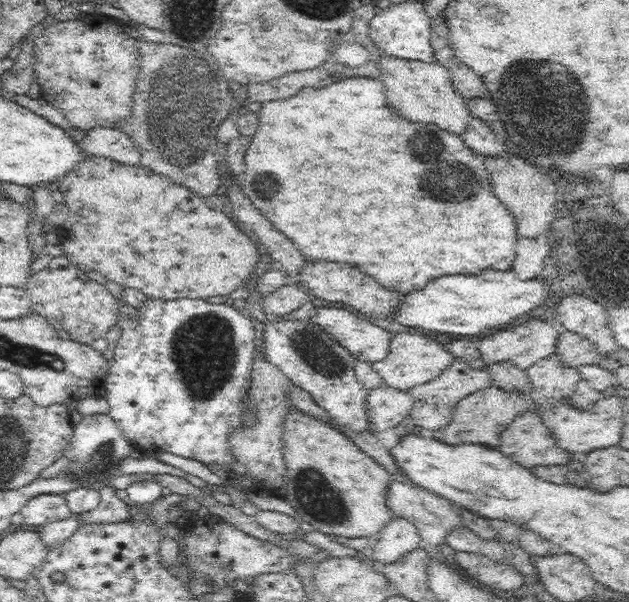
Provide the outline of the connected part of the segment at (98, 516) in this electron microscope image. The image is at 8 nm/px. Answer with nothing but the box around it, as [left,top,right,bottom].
[76,485,132,523]

